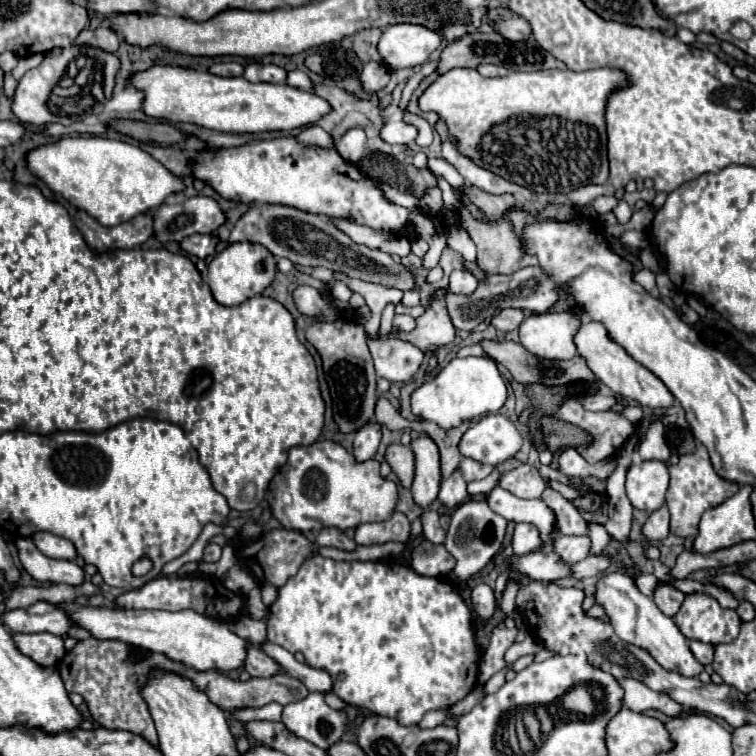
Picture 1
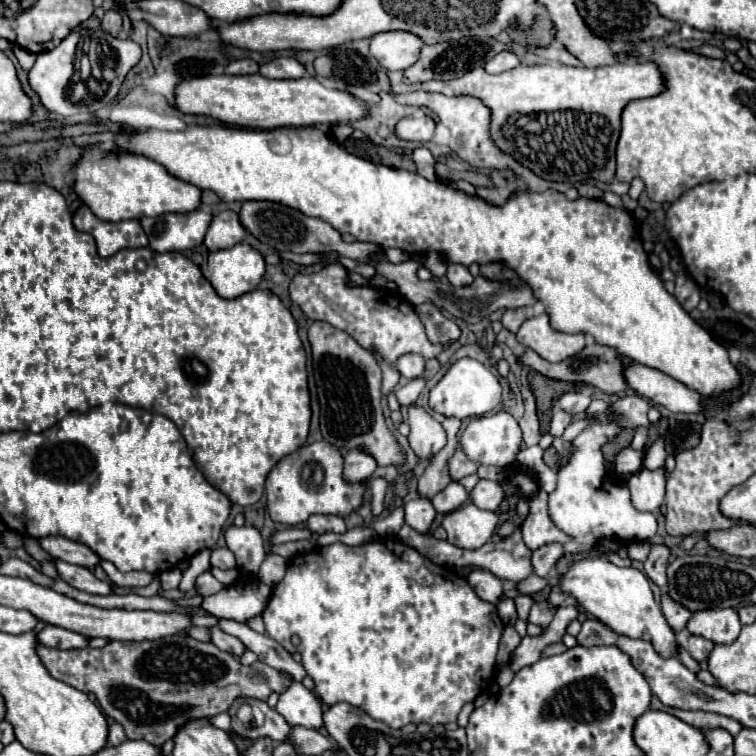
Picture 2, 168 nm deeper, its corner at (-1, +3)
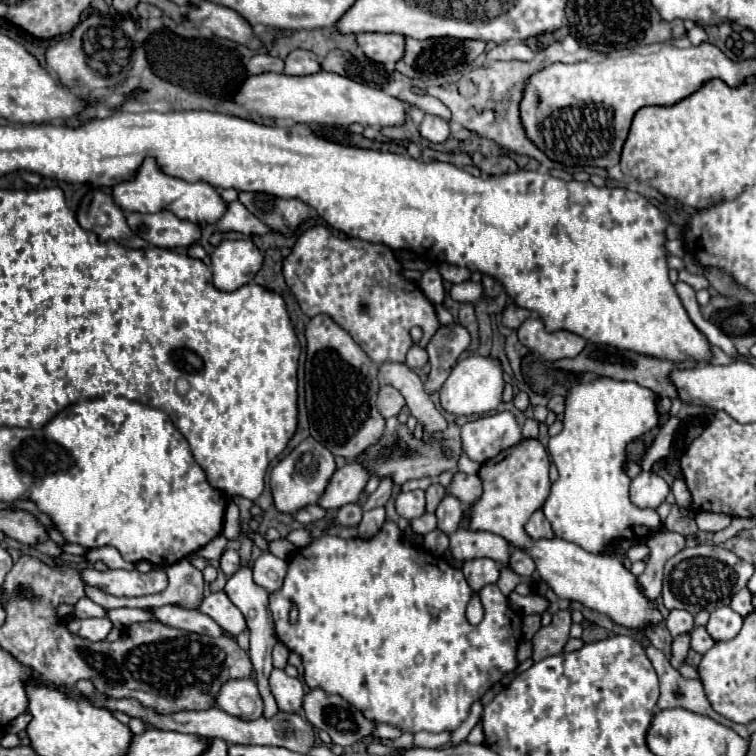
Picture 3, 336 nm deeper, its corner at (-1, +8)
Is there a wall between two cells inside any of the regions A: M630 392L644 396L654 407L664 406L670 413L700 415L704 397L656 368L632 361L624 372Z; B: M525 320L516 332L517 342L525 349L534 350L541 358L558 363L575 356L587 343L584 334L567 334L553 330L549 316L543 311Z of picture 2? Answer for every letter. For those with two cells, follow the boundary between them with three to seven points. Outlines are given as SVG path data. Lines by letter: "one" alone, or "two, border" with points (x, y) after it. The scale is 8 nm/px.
A: one
B: one

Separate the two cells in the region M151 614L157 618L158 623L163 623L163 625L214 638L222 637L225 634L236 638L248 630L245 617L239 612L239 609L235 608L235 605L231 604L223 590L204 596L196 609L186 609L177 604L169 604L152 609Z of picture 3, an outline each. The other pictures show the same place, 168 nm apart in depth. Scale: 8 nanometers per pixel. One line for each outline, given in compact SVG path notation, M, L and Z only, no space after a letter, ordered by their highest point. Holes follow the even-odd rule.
M218 591L203 597L196 610L211 617L223 628L225 634L236 638L248 630L245 617L231 604L225 592Z
M169 604L152 609L151 614L157 618L158 623L163 623L163 625L169 627L176 627L177 629L214 638L225 635L225 631L217 622L196 609L186 609L177 606L177 604Z

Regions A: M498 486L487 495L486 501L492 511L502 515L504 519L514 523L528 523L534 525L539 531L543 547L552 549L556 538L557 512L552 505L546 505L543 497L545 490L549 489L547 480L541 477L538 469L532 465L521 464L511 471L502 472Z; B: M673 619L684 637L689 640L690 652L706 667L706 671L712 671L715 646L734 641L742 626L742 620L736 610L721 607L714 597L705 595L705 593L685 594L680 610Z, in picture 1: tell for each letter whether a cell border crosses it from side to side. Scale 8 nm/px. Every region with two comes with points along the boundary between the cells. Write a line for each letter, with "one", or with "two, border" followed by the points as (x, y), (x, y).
A: two, border (498, 486), (521, 498), (542, 497)
B: two, border (689, 640), (701, 640), (714, 646)

